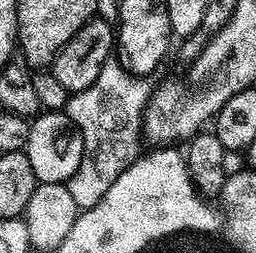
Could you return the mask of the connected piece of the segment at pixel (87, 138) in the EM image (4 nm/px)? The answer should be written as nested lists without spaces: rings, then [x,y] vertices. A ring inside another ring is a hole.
[[[109,60],[101,68],[101,76],[97,76],[97,80],[89,84],[89,88],[68,97],[65,112],[81,132],[83,151],[77,172],[73,172],[73,176],[65,184],[80,211],[93,208],[93,204],[97,204],[97,200],[101,200],[101,196],[109,192],[113,180],[117,180],[117,176],[125,172],[129,163],[139,157],[139,145],[144,145],[145,142],[143,113],[156,93],[155,80],[151,76],[129,74],[118,61]]]

